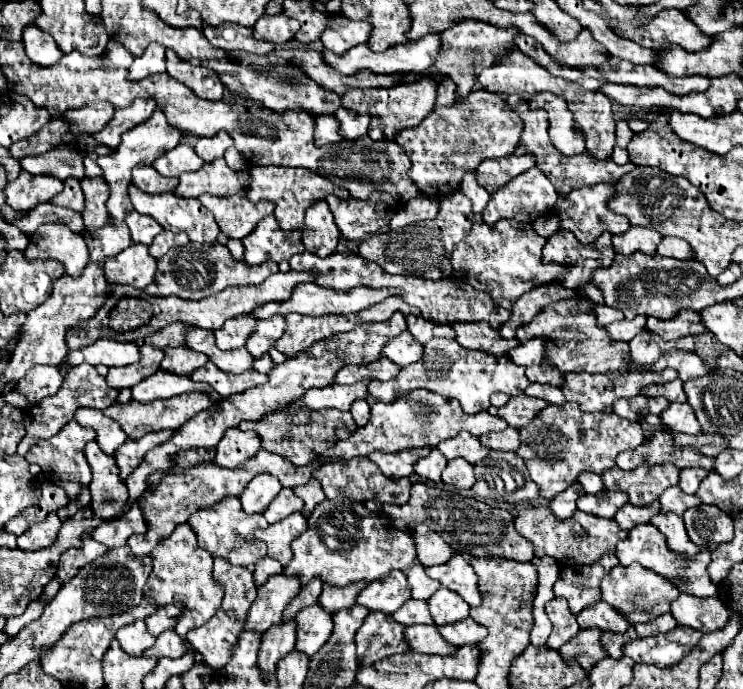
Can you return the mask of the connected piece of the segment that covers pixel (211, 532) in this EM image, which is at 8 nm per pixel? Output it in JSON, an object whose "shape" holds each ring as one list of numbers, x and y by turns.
{"shape":[[237,498,221,500,221,504,215,504,211,508,205,508,201,512,195,512,189,518,191,528,197,534,197,542,201,548,205,548,213,558,225,558,233,566,245,566,253,568,255,566,255,552,267,552,265,542,255,538,255,528,267,528,267,520,261,514,245,514,241,508,241,502]]}

